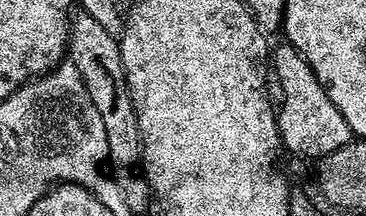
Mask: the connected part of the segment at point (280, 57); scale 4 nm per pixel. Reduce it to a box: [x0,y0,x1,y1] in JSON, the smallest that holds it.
[270,43,350,159]

